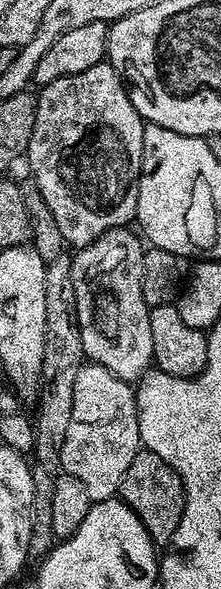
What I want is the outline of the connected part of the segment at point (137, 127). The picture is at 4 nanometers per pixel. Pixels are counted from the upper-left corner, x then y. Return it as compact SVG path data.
M108 63L87 67L87 71L83 71L79 75L67 75L66 77L55 79L55 83L40 86L39 92L36 94L36 100L37 110L35 111L34 131L31 132L30 145L27 152L27 160L29 159L28 172L35 179L39 191L47 203L47 207L51 207L51 215L55 215L55 223L59 223L59 231L63 235L66 246L84 247L91 245L95 239L99 239L107 231L128 226L137 215L139 187L136 184L141 174L143 131L145 130L146 122L142 121L139 111L135 111L135 107L129 98L129 90L125 82L121 80L121 75L114 71L112 65Z

